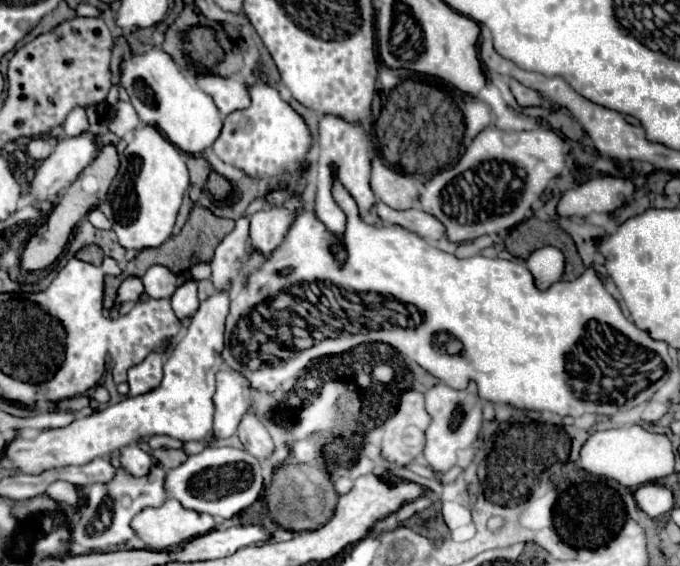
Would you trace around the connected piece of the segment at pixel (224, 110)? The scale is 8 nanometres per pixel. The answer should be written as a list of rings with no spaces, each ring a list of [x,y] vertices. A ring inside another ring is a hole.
[[[207,71],[207,73],[197,73],[195,81],[205,93],[213,97],[221,115],[229,115],[237,109],[249,107],[247,85],[235,77],[221,77]]]

